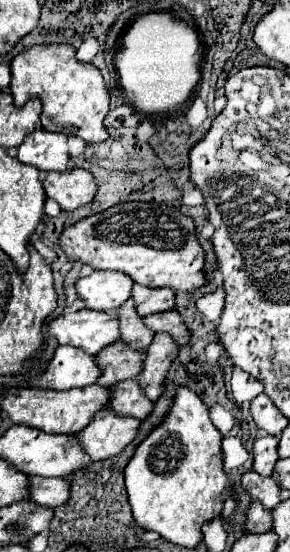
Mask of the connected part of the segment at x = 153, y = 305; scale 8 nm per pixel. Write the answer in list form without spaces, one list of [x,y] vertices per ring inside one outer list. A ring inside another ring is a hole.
[[[135,283],[133,299],[137,303],[139,313],[143,313],[143,317],[175,309],[175,291],[173,289],[151,289],[151,287],[143,287],[143,285]]]

